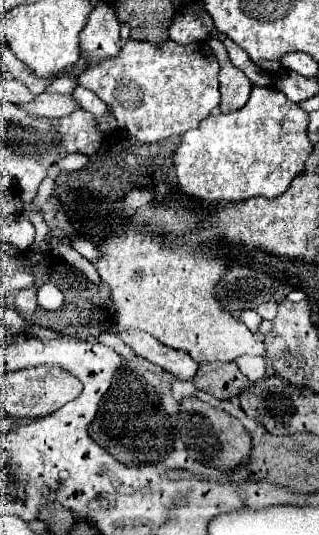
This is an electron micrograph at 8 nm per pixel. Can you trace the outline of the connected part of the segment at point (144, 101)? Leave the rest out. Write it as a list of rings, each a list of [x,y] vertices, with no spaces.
[[[129,39],[117,59],[87,67],[77,81],[109,105],[121,129],[135,135],[141,143],[155,143],[171,135],[183,135],[209,117],[211,109],[219,105],[217,75],[217,57],[213,57],[205,41],[179,45],[169,39],[153,45]]]

